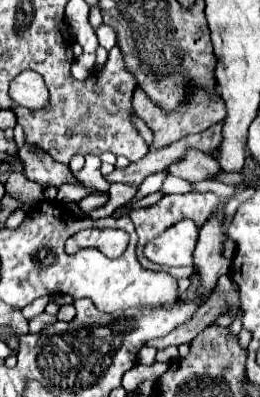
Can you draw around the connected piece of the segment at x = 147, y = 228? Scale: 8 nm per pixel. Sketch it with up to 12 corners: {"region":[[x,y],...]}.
{"region":[[213,193],[165,195],[155,205],[129,213],[137,229],[139,263],[143,243],[193,219],[211,219],[219,197]]}

